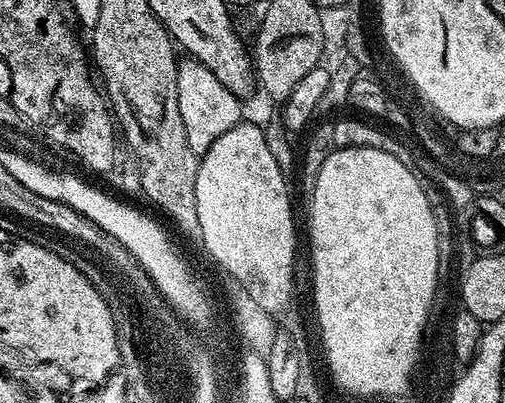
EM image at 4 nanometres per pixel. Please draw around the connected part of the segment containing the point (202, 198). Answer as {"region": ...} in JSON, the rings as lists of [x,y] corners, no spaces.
{"region":[[[241,121],[237,127],[230,129],[226,133],[222,133],[222,137],[218,137],[218,141],[214,141],[214,145],[210,145],[210,149],[206,154],[199,156],[199,167],[197,169],[197,184],[194,185],[197,193],[198,222],[201,226],[199,238],[204,241],[204,247],[208,250],[208,255],[229,275],[230,278],[236,279],[241,292],[252,294],[252,299],[256,299],[256,303],[264,303],[264,307],[268,307],[268,311],[280,311],[280,307],[284,307],[284,303],[288,303],[288,263],[292,263],[292,230],[296,219],[292,214],[292,199],[288,196],[289,180],[284,175],[282,169],[278,167],[278,163],[274,161],[274,156],[270,153],[270,148],[266,145],[266,137],[264,136],[263,126]]]}

